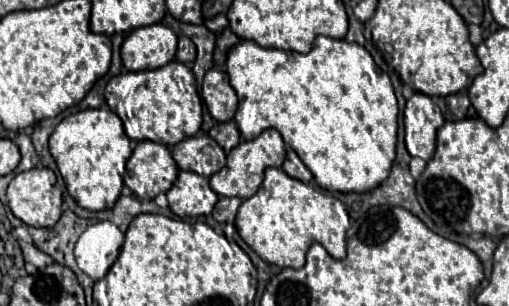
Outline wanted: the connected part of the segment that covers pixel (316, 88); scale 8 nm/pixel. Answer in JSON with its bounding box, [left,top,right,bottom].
[225,36,399,192]

